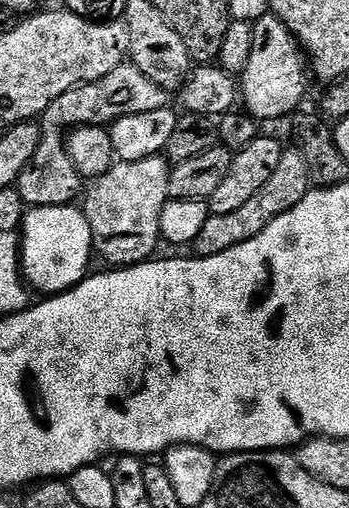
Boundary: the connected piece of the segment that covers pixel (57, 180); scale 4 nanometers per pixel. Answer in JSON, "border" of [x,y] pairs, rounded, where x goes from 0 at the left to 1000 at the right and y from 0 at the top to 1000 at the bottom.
{"border":[[[372,122],[335,130],[335,138],[312,138],[301,154],[278,154],[175,185],[163,201],[152,201],[123,219],[106,303],[83,311],[83,327],[72,327],[72,335],[54,344],[49,368],[60,390],[89,409],[203,402],[212,386],[229,384],[232,348],[192,301],[186,264],[209,252],[292,252],[350,228],[427,224],[427,217],[461,217],[481,211],[479,189],[481,175],[453,173],[447,165],[427,161],[427,154],[415,154],[415,146],[404,146],[404,138],[393,138],[393,130]]]}

